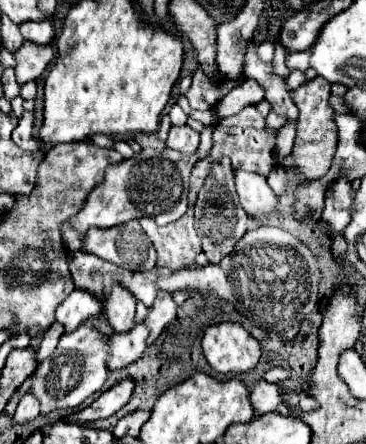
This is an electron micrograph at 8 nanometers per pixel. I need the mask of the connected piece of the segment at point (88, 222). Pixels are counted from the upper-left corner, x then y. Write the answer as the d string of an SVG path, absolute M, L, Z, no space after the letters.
M148 148L132 156L130 160L122 160L120 164L110 166L106 170L104 182L96 186L92 194L88 194L78 214L74 214L60 228L68 250L70 252L80 250L82 238L88 228L112 228L144 216L154 218L158 214L164 216L164 224L178 220L188 208L188 178L196 160L198 160L196 154L186 156L172 148L164 148L162 152Z

